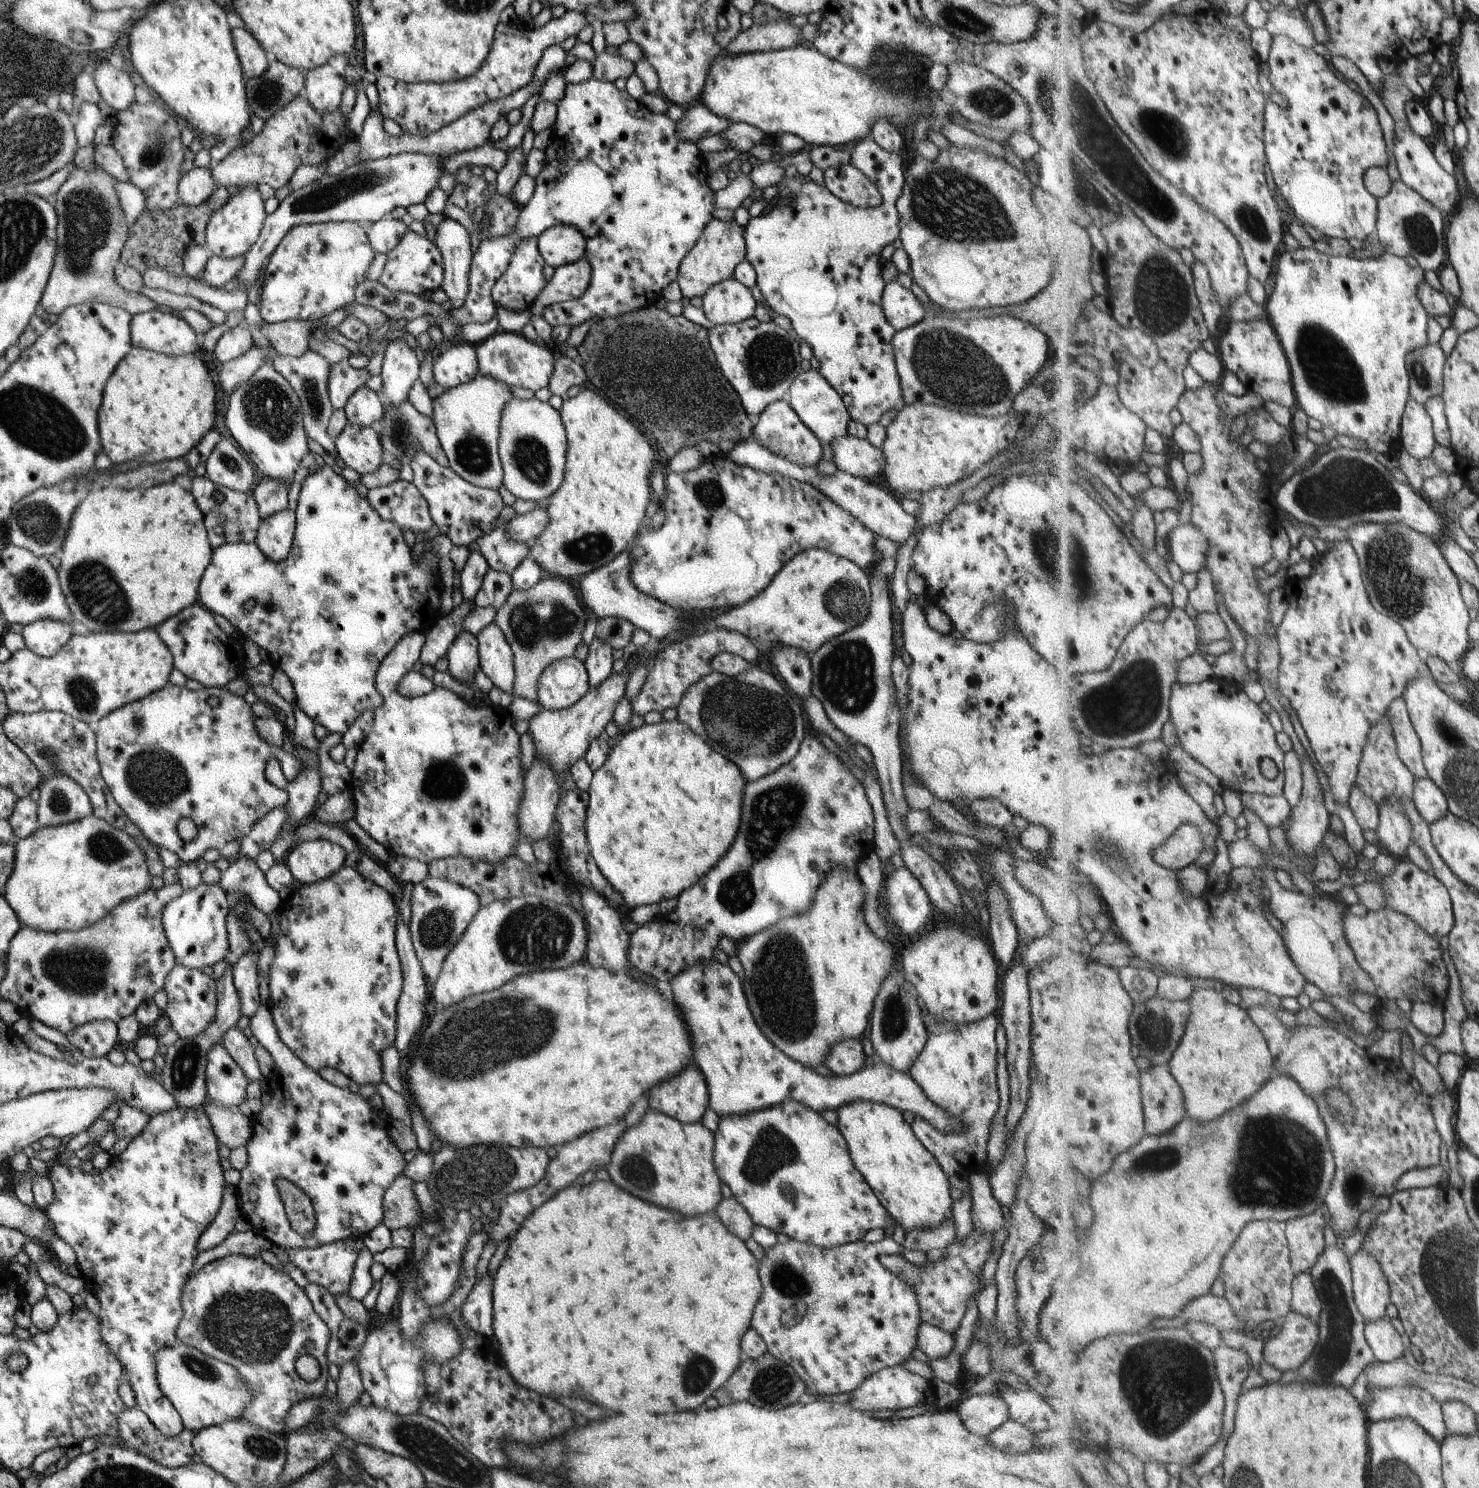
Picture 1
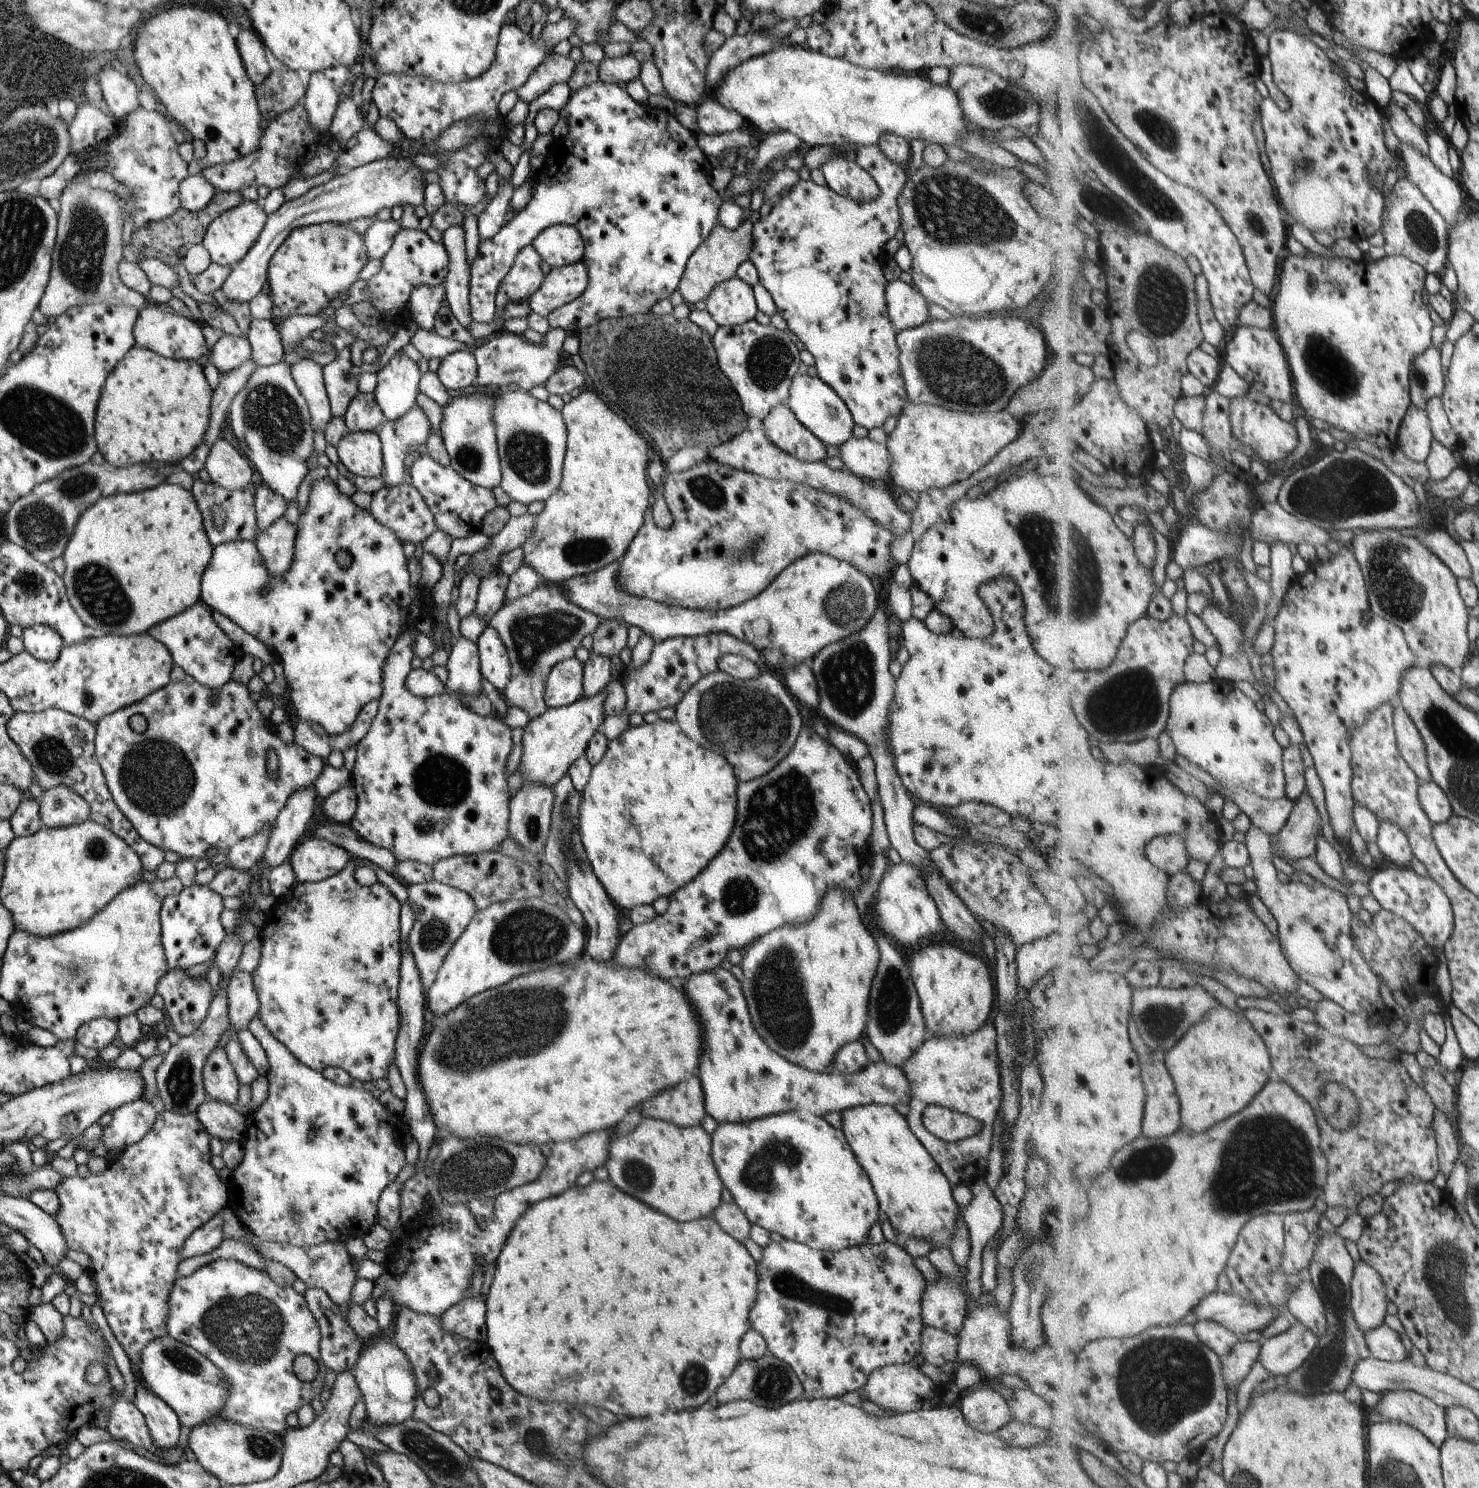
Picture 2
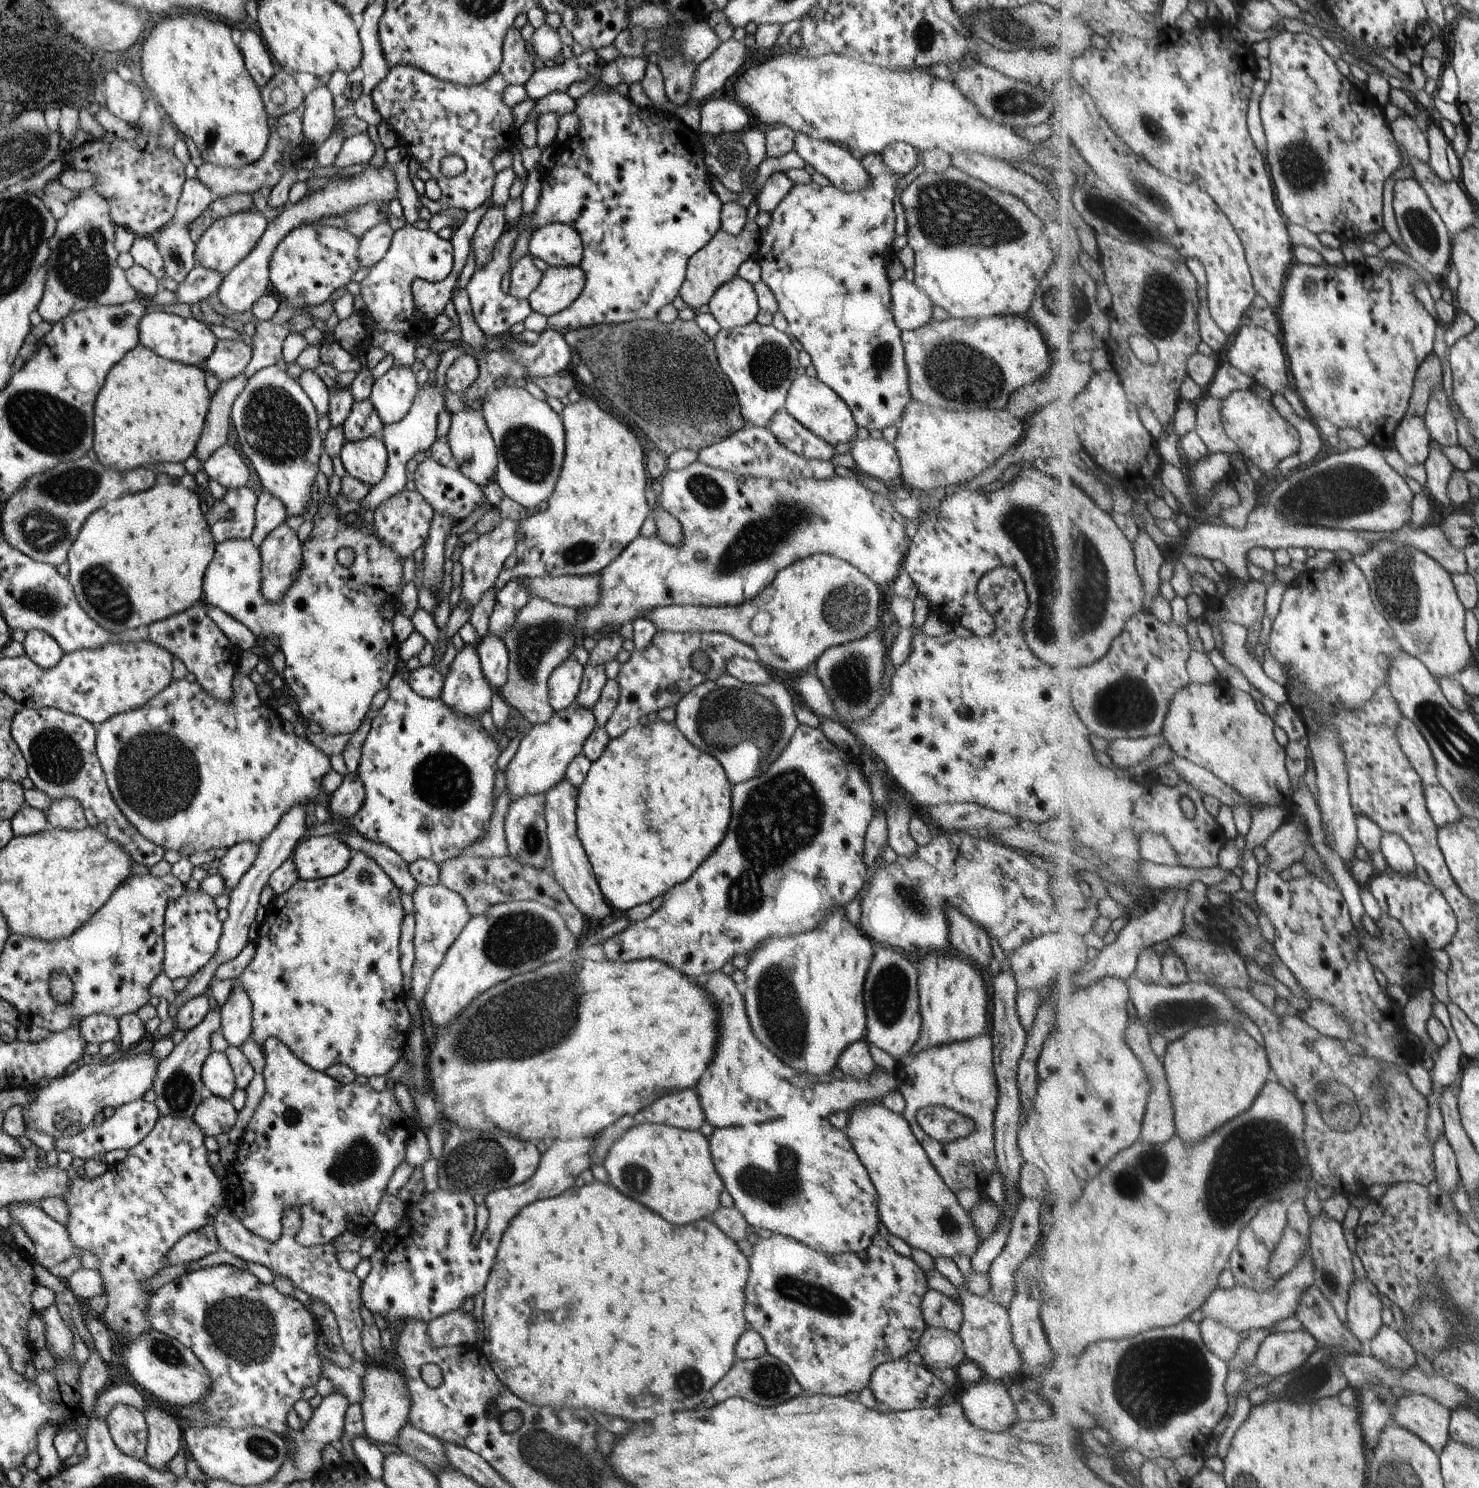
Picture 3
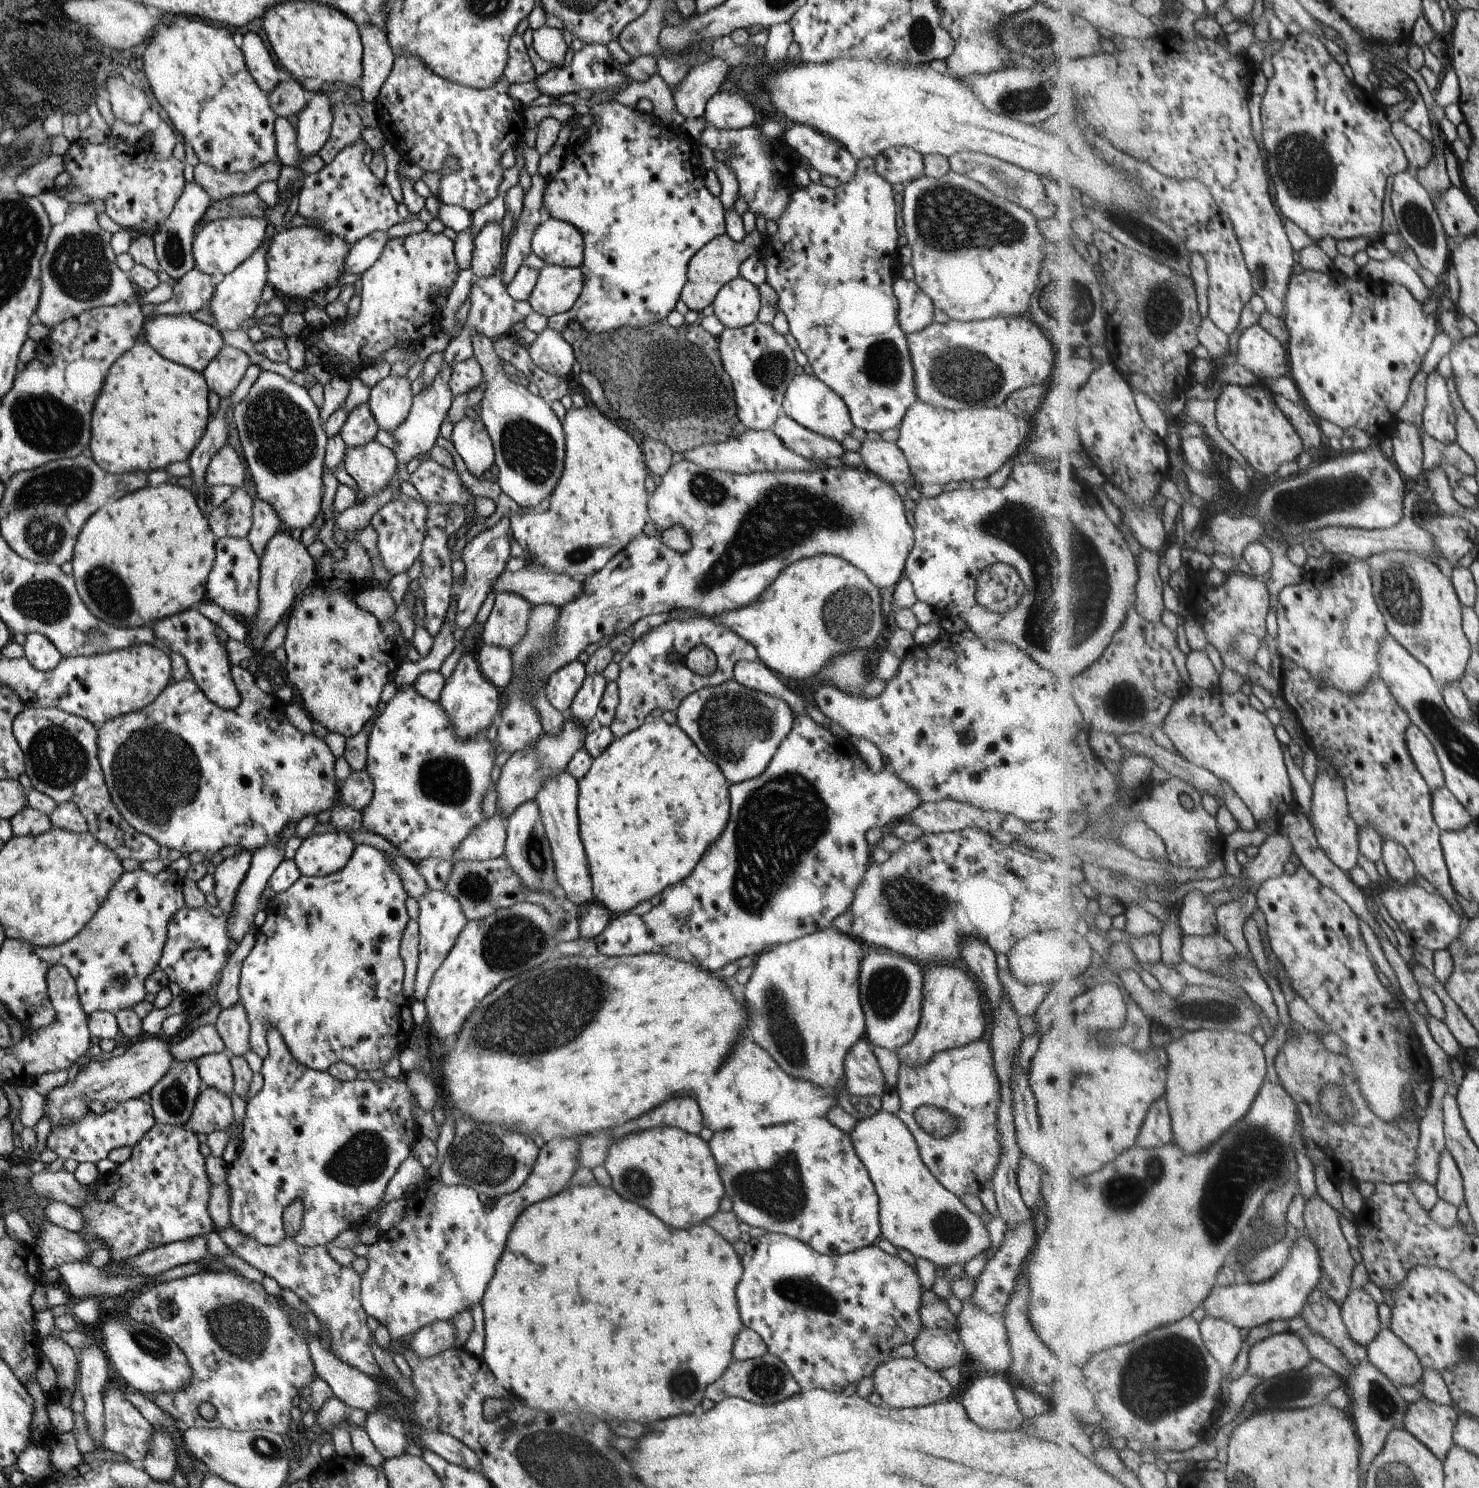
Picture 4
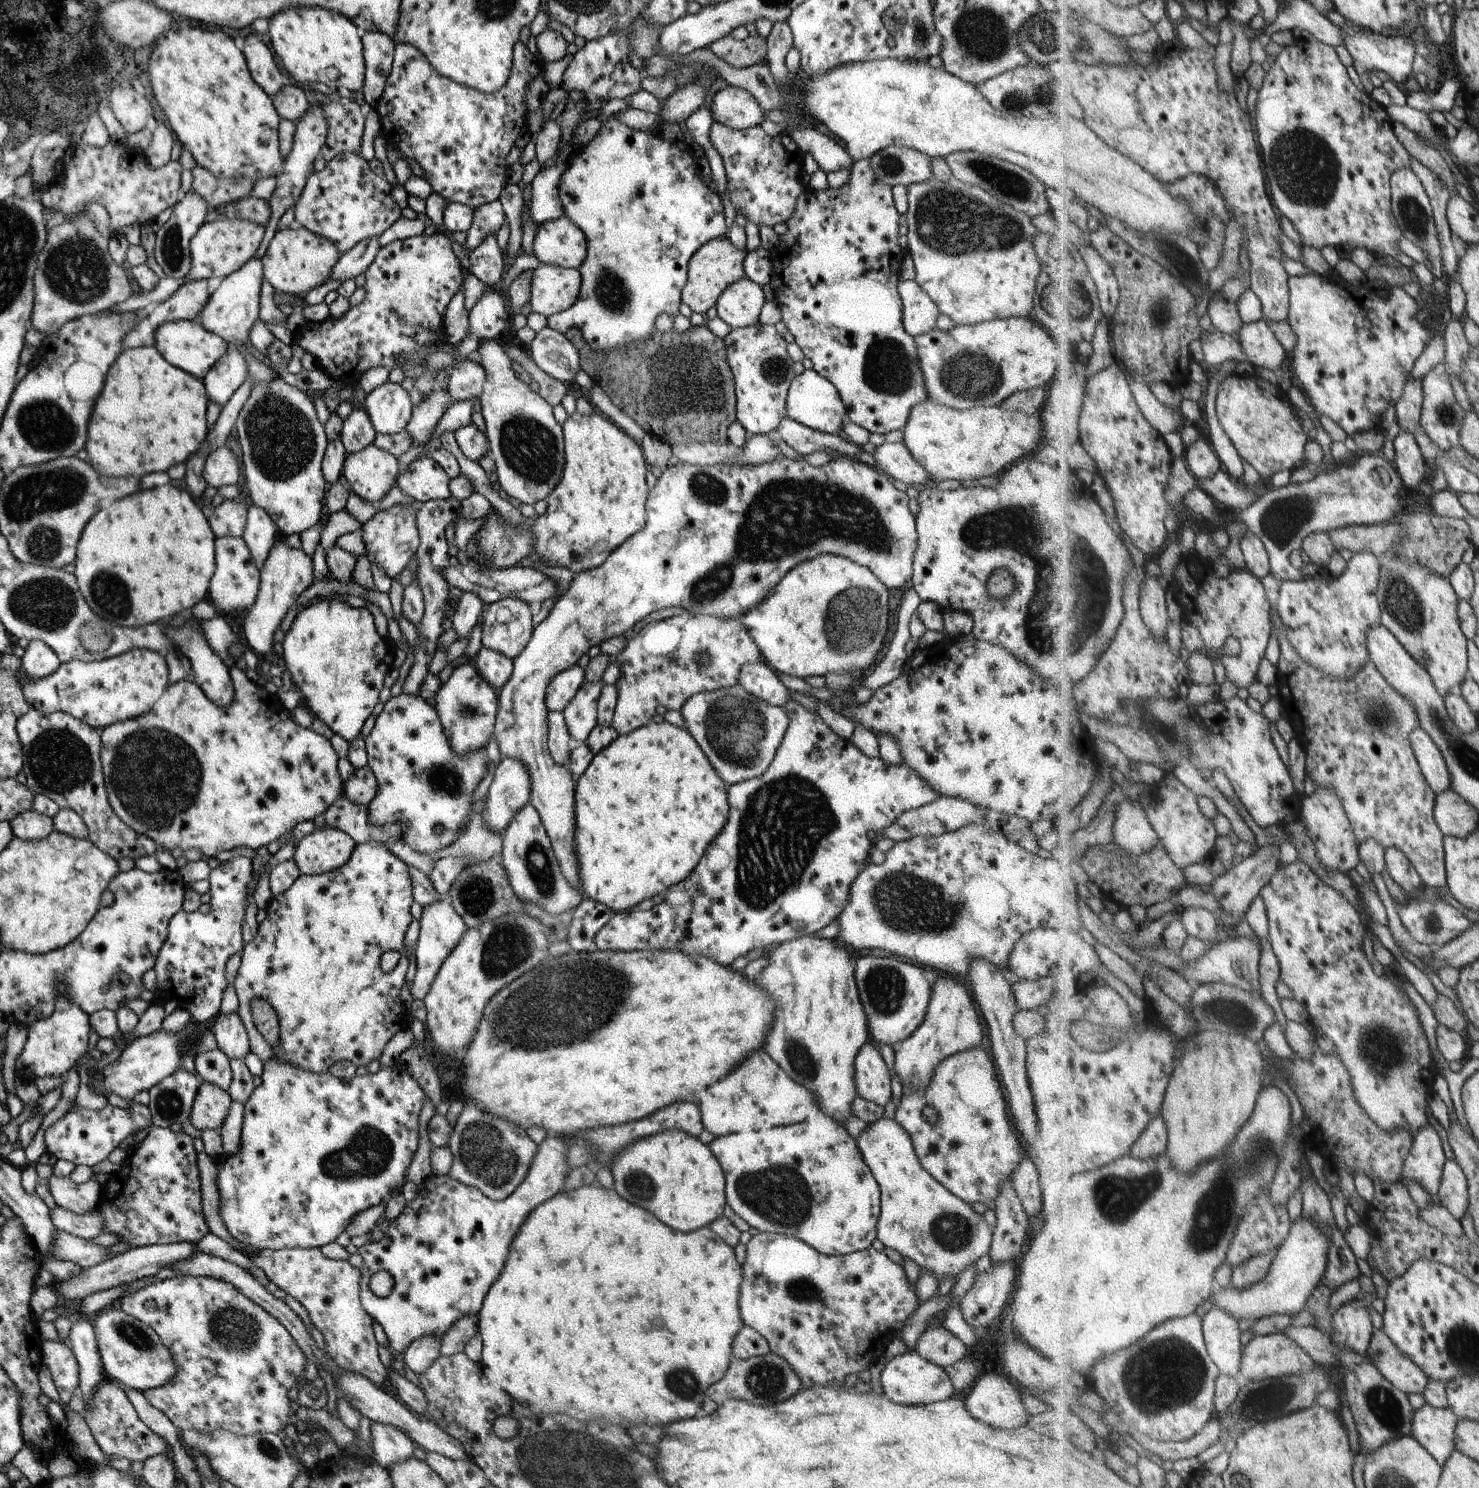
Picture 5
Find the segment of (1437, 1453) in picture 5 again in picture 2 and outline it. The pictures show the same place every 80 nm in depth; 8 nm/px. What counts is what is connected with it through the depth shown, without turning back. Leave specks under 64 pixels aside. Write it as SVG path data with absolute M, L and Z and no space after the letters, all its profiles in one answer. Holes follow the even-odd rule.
M1387 1391L1386 1393L1381 1394L1381 1400L1377 1403L1377 1405L1372 1408L1372 1414L1369 1416L1374 1417L1377 1421L1397 1421L1397 1422L1404 1422L1404 1423L1411 1423L1415 1428L1418 1428L1436 1447L1441 1448L1443 1443L1450 1437L1450 1429L1447 1424L1447 1413L1446 1408L1439 1406L1437 1402L1431 1400L1427 1395L1423 1393L1418 1393L1417 1391Z

